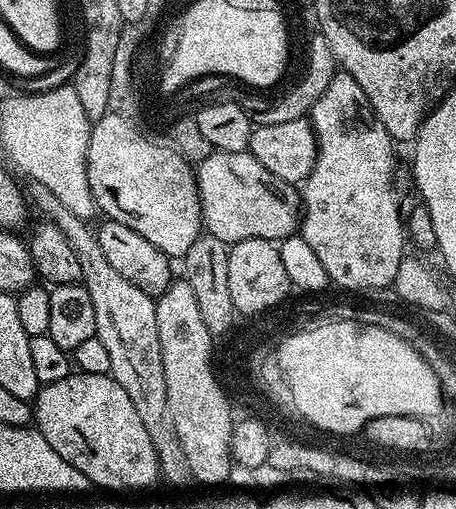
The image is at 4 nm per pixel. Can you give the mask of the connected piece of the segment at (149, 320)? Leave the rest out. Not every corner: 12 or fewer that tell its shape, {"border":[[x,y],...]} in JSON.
{"border":[[46,185],[27,198],[58,225],[94,305],[112,378],[161,457],[179,456],[156,299],[130,285],[93,228]]}

